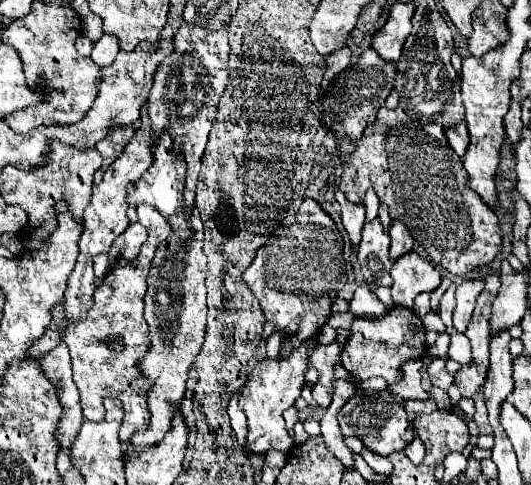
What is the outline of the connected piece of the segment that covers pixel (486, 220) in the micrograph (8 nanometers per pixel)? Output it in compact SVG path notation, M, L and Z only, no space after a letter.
M382 105L378 109L376 121L364 129L358 141L340 141L338 155L340 161L346 161L342 165L344 173L338 183L340 191L344 191L352 203L362 203L366 191L374 189L380 201L390 207L390 217L402 219L410 229L416 245L420 245L422 251L434 259L434 263L452 275L466 275L468 271L480 269L492 263L494 257L502 251L502 231L498 217L492 209L482 205L482 199L472 189L466 189L466 171L462 159L450 149L444 129L438 123L420 123L418 119L406 115L400 105L396 109L386 109Z

